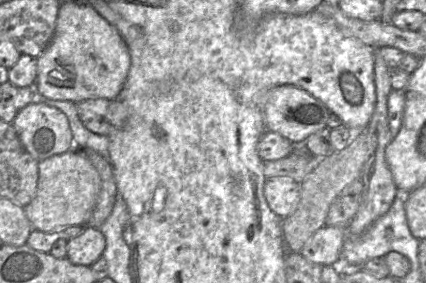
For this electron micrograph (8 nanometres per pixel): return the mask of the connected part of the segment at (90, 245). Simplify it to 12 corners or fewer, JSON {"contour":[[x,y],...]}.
{"contour":[[86,226],[67,240],[67,258],[91,266],[103,257],[105,236]]}

